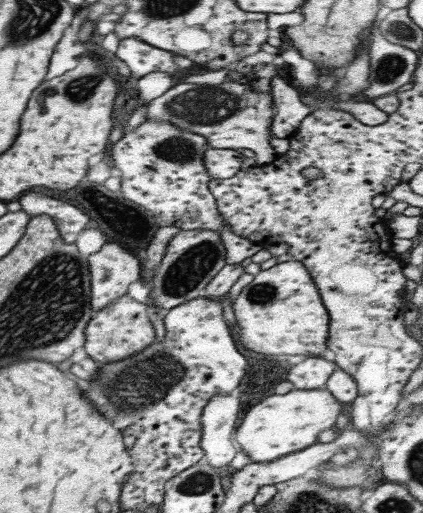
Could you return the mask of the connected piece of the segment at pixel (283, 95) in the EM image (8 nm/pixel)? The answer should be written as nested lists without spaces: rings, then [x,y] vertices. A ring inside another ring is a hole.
[[[277,73],[270,77],[270,95],[274,105],[274,116],[270,124],[272,136],[288,138],[297,130],[301,119],[312,113],[313,107],[300,102],[299,89]]]

